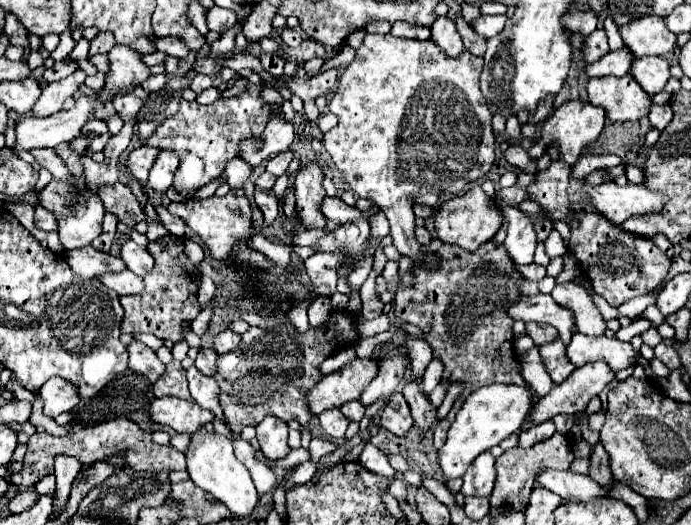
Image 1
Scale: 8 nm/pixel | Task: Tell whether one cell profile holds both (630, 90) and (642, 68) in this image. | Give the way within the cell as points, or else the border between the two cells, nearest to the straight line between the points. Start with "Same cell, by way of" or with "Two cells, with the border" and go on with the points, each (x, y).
Two cells, with the border (630, 74), (641, 85), (641, 88), (645, 90), (647, 94), (650, 94), (653, 97)

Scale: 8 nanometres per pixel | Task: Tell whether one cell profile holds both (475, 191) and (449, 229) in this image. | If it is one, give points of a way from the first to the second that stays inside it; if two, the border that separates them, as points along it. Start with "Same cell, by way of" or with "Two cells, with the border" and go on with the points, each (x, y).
Same cell, by way of (471, 228)

